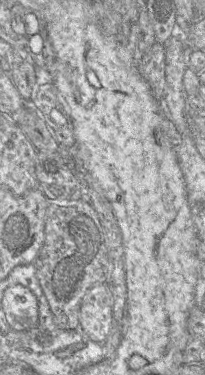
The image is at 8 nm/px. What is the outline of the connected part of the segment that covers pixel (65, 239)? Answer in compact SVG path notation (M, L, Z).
M86 198L77 201L49 201L44 240L34 265L55 324L65 330L78 329L81 302L93 286L106 283L109 266L105 232Z

